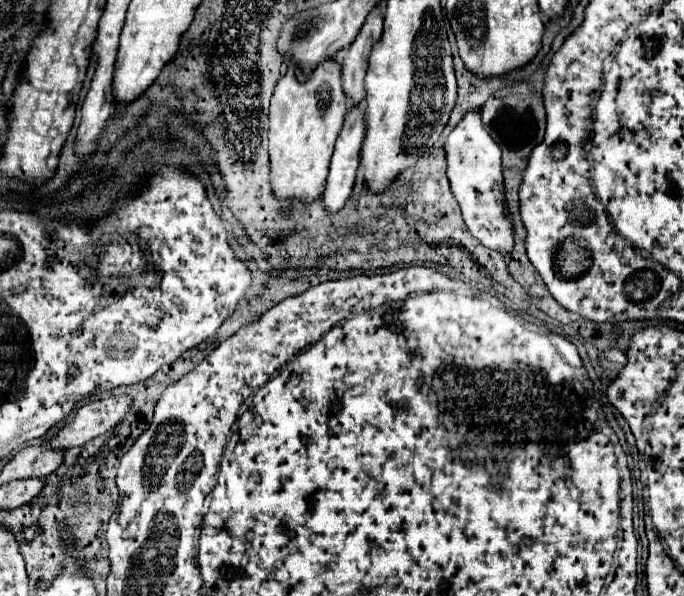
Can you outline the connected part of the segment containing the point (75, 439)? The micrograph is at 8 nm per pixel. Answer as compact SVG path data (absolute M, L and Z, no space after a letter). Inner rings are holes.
M128 395L120 397L104 397L94 399L76 409L72 421L64 423L62 429L58 429L56 435L50 437L46 443L52 449L72 449L72 447L84 447L90 439L106 433L114 425L120 423L120 419L128 413L132 399Z

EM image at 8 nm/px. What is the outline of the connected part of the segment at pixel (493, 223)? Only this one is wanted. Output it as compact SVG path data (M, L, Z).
M466 113L446 139L448 179L452 193L460 203L468 231L488 249L510 253L514 247L514 225L506 213L504 177L500 167L500 147L482 125L480 113Z

